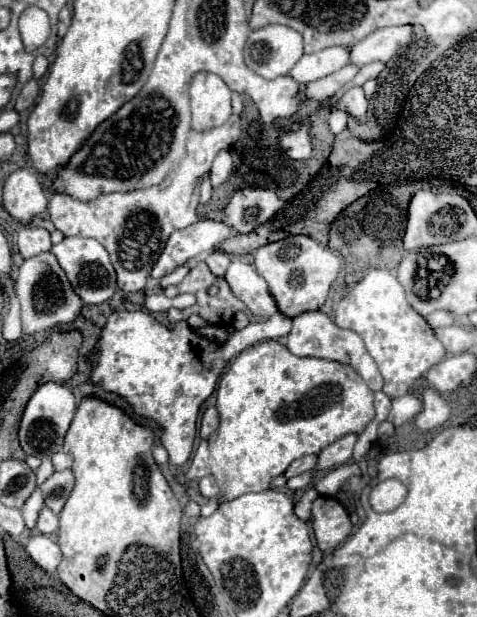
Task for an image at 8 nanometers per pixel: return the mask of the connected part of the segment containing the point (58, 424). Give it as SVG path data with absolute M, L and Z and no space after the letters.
M45 383L41 385L29 399L19 427L19 443L27 455L35 457L51 457L53 453L63 449L65 433L71 425L71 419L75 415L77 401L75 395L61 383Z

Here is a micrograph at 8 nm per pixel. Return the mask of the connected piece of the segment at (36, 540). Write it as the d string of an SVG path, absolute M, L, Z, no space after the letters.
M49 535L31 537L31 541L27 543L25 549L27 549L29 557L49 573L53 573L61 561L61 549L59 549L57 541L53 541Z

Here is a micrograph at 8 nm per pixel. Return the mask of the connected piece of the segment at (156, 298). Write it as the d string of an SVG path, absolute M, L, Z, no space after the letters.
M153 293L153 295L145 297L145 309L151 313L163 313L171 307L173 307L173 301L169 297L165 297L163 293Z

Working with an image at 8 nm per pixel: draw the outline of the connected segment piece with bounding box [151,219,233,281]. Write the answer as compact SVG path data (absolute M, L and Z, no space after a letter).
M203 219L185 229L175 231L169 237L159 261L155 263L155 267L151 271L151 279L159 281L167 271L177 269L179 265L187 263L189 259L197 257L199 253L213 251L231 235L233 235L231 227L227 227L223 221L215 221L215 219Z

